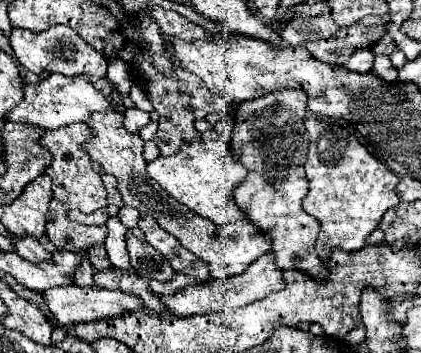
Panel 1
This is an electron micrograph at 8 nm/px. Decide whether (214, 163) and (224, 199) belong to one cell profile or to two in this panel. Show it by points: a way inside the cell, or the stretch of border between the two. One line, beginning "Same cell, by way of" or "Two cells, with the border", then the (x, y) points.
Same cell, by way of (220, 194)

